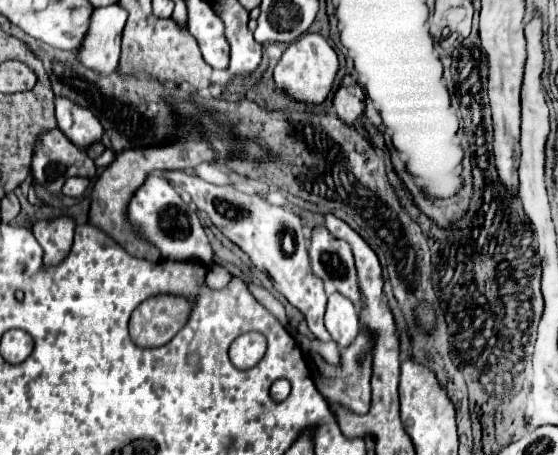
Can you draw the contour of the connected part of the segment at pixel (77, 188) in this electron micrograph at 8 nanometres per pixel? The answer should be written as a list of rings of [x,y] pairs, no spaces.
[[[70,177],[66,179],[62,193],[68,197],[80,197],[88,189],[88,185],[90,185],[88,177]]]

